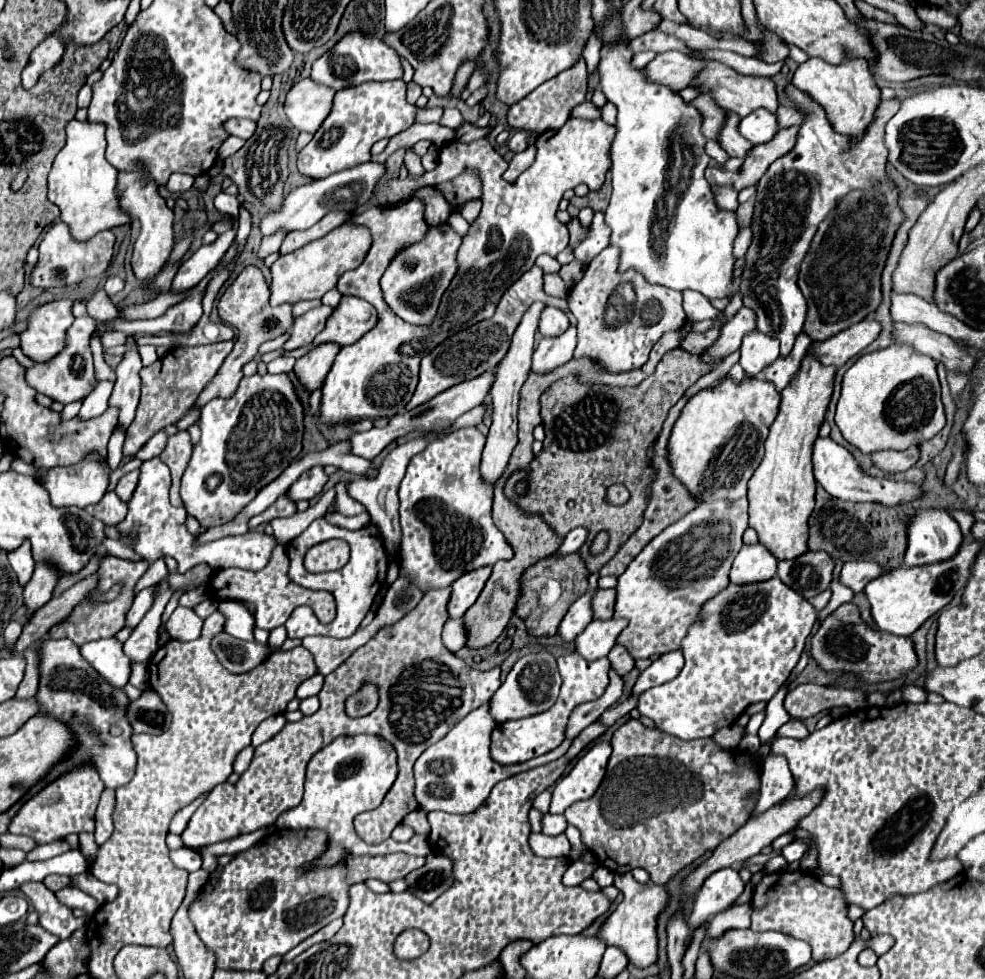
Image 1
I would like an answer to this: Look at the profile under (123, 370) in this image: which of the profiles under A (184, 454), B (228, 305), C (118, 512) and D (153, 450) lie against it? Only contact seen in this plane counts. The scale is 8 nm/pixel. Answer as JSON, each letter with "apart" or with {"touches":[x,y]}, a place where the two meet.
{"A":"apart","B":"apart","C":"apart","D":"apart"}

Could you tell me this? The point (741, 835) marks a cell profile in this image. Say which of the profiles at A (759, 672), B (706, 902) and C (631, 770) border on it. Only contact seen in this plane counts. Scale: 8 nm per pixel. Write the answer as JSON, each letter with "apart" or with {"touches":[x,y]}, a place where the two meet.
{"A":"apart","B":{"touches":[715,871]},"C":{"touches":[730,835]}}

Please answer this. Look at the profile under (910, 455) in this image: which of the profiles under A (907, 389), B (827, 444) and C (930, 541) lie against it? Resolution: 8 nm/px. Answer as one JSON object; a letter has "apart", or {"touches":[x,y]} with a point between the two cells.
{"A":{"touches":[896,449]},"B":{"touches":[889,475]},"C":"apart"}

